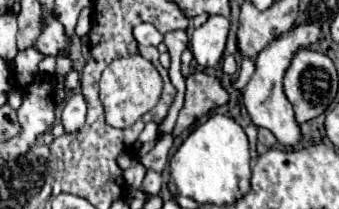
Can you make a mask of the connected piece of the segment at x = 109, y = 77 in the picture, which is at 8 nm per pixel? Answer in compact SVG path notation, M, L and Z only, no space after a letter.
M128 55L128 57L118 57L112 61L100 79L100 101L106 111L106 123L118 129L134 125L142 113L148 113L160 97L162 91L162 79L156 67L144 59L142 55Z

